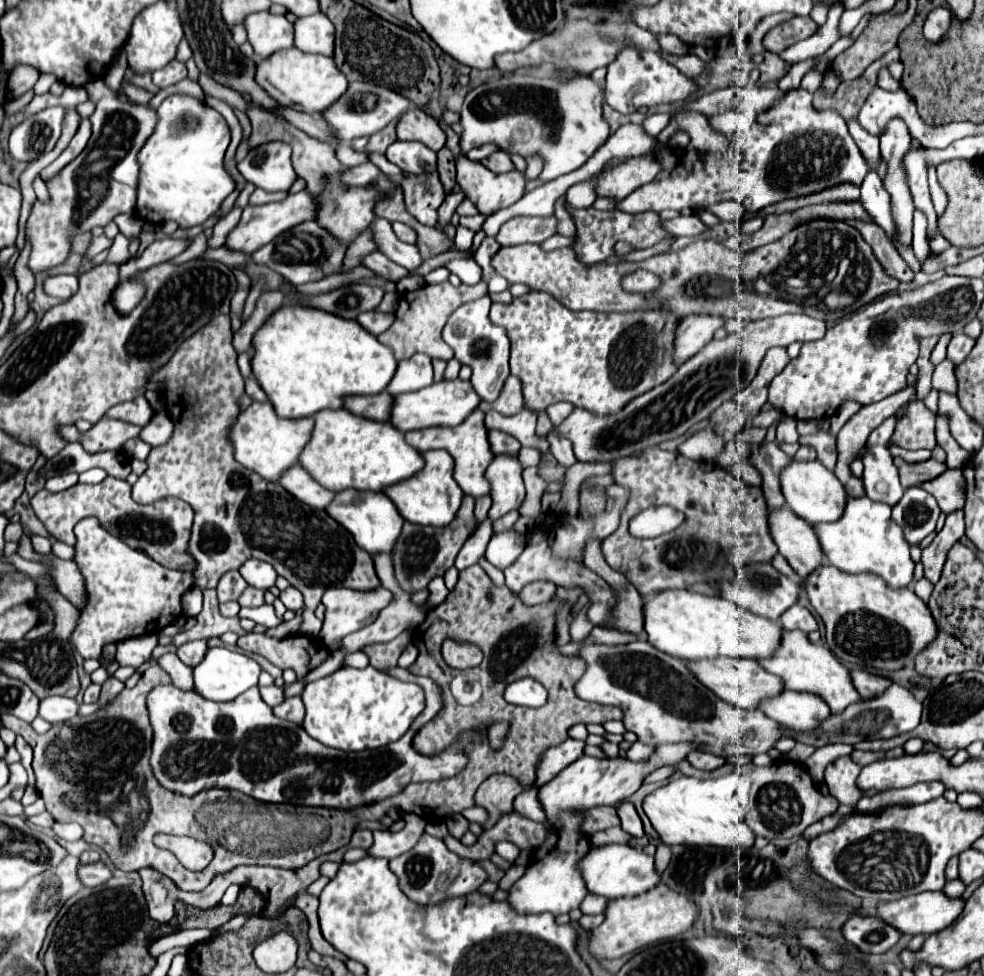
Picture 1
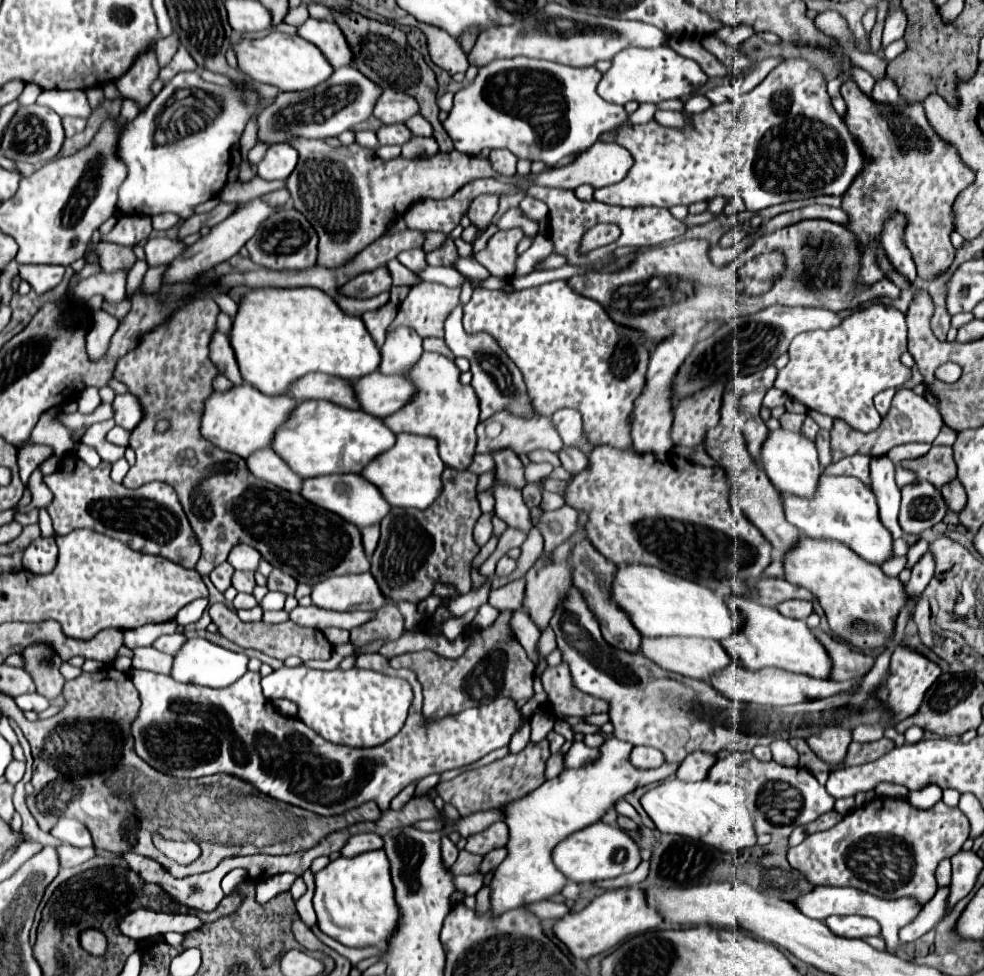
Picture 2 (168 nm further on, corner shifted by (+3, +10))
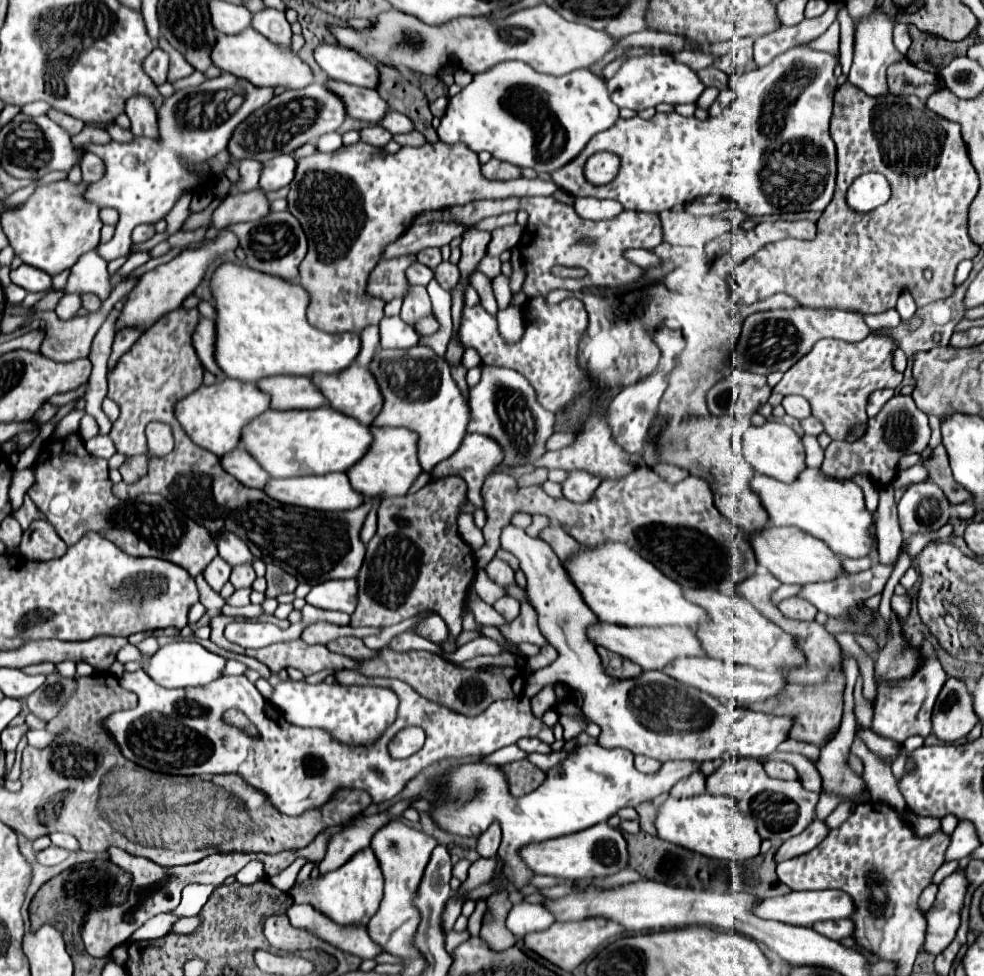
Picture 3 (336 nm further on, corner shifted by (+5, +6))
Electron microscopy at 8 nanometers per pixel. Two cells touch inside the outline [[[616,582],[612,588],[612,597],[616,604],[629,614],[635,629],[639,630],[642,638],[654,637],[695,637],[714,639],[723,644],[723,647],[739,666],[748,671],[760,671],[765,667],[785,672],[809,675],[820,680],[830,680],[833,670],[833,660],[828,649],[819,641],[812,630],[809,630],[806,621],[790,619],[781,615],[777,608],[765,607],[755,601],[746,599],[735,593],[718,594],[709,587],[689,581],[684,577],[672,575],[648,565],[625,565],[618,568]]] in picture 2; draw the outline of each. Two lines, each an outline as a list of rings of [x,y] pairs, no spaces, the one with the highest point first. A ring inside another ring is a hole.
[[[648,565],[618,568],[612,597],[629,614],[642,638],[695,637],[723,641],[744,629],[744,615],[731,609],[724,594]]]
[[[735,593],[725,596],[731,609],[744,615],[744,629],[720,642],[739,666],[745,667],[748,671],[775,667],[789,673],[830,680],[833,670],[832,657],[816,634],[809,630],[806,621],[790,619],[781,615],[777,608],[765,607]]]

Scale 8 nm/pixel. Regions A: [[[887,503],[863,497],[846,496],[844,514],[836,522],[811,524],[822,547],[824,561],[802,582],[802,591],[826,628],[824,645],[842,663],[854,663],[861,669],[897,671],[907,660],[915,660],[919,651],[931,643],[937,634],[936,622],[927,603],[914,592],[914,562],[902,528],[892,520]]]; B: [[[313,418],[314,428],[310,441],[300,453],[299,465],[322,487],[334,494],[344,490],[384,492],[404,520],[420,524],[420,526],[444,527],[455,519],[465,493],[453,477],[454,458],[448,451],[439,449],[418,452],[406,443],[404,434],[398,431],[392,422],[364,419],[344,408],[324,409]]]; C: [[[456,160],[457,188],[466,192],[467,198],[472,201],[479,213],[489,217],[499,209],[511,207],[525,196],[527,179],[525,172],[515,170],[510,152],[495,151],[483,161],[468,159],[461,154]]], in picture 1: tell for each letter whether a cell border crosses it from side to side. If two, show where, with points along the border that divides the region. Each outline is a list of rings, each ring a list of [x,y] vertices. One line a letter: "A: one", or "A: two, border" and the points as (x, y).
A: two, border (825, 562), (849, 573), (868, 571), (877, 574), (894, 589), (901, 586), (911, 587)
B: two, border (420, 452), (419, 455), (423, 460), (423, 465), (409, 477), (392, 483), (382, 491)
C: two, border (481, 161), (494, 172), (500, 173), (514, 170)

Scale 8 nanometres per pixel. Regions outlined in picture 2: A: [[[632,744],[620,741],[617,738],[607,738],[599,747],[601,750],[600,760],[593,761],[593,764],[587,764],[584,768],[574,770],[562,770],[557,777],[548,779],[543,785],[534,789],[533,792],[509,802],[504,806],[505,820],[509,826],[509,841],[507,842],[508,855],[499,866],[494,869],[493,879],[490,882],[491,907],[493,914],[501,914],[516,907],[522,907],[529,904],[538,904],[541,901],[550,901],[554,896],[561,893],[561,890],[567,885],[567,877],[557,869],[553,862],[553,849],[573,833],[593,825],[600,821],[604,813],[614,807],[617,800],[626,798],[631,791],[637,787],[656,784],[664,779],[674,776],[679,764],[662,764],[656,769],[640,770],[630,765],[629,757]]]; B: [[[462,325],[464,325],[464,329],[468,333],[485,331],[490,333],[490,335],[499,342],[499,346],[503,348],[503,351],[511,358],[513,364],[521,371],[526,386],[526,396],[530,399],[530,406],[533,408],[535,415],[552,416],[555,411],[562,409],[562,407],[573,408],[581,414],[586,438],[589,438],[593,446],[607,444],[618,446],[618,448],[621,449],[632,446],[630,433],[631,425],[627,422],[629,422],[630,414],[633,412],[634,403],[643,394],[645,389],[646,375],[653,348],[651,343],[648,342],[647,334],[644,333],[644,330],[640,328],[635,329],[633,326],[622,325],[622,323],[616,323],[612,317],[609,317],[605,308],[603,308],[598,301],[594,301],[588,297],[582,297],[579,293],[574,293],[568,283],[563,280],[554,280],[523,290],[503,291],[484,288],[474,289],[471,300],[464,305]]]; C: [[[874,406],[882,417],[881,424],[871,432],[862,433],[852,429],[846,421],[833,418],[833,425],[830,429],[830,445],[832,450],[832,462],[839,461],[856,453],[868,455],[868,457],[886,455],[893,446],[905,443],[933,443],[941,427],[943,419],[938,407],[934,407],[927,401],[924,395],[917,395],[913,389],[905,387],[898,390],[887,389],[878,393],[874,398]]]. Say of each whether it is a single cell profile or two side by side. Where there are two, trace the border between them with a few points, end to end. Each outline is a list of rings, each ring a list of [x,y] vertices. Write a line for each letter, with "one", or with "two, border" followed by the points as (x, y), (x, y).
A: one
B: one
C: two, border (896, 390), (892, 397), (890, 408), (882, 418)

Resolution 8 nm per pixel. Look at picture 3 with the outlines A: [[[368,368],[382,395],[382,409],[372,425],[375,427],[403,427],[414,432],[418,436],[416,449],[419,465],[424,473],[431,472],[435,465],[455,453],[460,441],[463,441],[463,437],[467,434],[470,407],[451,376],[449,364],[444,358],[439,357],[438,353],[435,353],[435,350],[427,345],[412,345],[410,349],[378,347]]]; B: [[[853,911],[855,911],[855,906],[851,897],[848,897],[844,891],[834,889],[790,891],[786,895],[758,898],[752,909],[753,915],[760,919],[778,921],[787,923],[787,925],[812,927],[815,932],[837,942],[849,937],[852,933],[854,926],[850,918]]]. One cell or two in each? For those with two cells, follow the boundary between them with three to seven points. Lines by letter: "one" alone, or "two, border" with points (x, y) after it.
A: one
B: two, border (849, 918), (819, 920), (810, 926)

